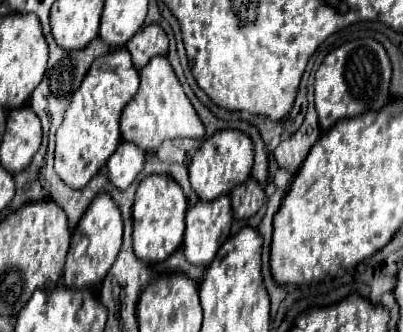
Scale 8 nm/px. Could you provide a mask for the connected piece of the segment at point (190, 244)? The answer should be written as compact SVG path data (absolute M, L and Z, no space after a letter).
M226 195L214 201L198 201L186 213L184 253L194 265L210 265L220 245L228 239L232 225L230 199Z

